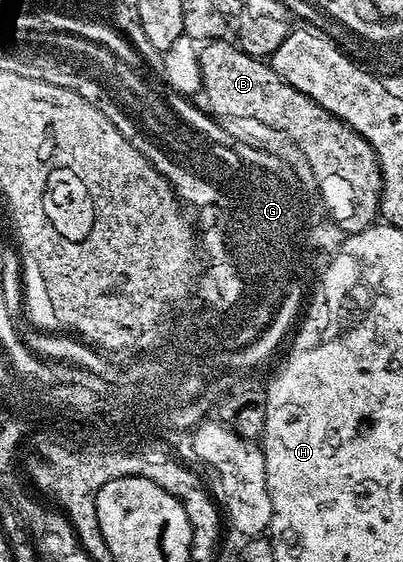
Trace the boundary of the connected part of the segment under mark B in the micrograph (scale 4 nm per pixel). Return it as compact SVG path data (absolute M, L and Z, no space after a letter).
M231 40L207 42L200 49L200 87L207 108L216 117L232 113L232 117L248 117L252 109L260 109L260 117L276 129L284 129L288 137L296 137L320 177L320 189L324 189L324 201L336 218L336 224L345 235L357 233L370 227L380 211L380 164L374 147L351 129L346 122L330 115L326 107L314 103L310 95L302 95L286 79L272 70L267 60L251 57L240 50L239 44Z

